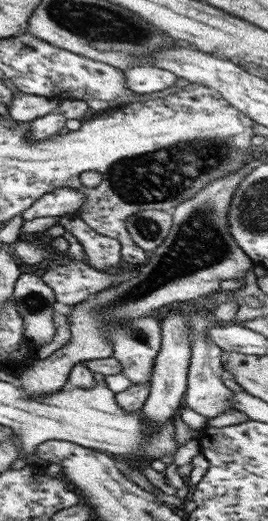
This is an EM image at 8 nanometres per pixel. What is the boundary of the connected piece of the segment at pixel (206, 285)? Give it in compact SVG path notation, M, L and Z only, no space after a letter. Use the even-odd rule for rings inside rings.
M240 170L225 177L220 177L219 180L203 187L190 199L172 208L172 225L169 234L153 250L151 257L147 258L142 265L135 267L134 273L127 278L125 277L125 281L119 282L117 286L111 286L104 291L98 292L94 297L88 297L84 301L73 305L73 311L69 311L65 315L67 317L67 329L69 329L67 342L43 359L32 358L31 363L18 375L17 386L25 388L29 394L47 394L59 390L59 388L66 386L68 371L77 362L112 356L113 346L105 336L105 328L103 328L105 323L109 323L109 321L111 323L119 323L119 321L123 323L123 321L129 321L129 319L135 319L135 317L145 317L149 311L173 302L192 305L202 297L220 290L219 281L223 281L223 279L242 280L245 273L251 269L252 261L233 241L228 233L226 223L229 201L237 185L243 179L239 174Z

